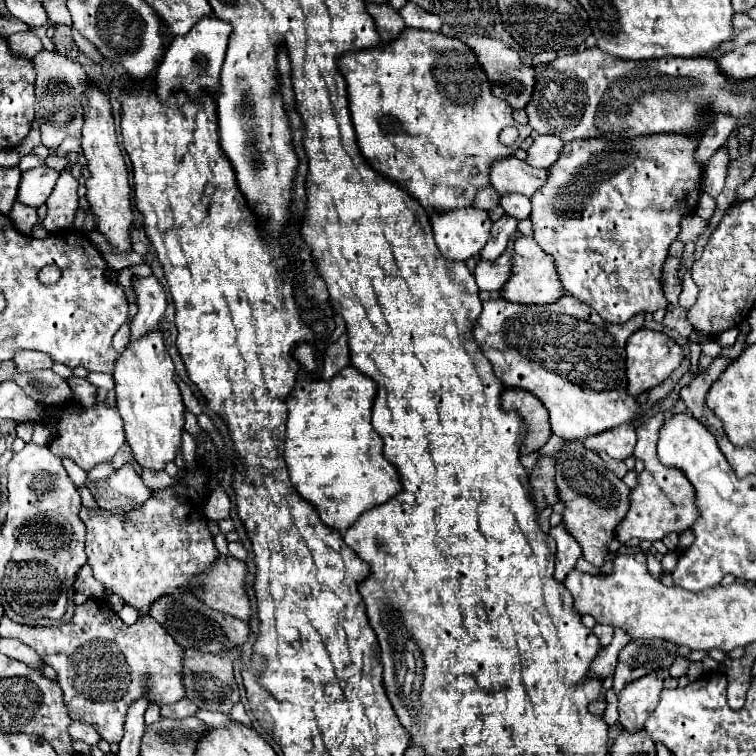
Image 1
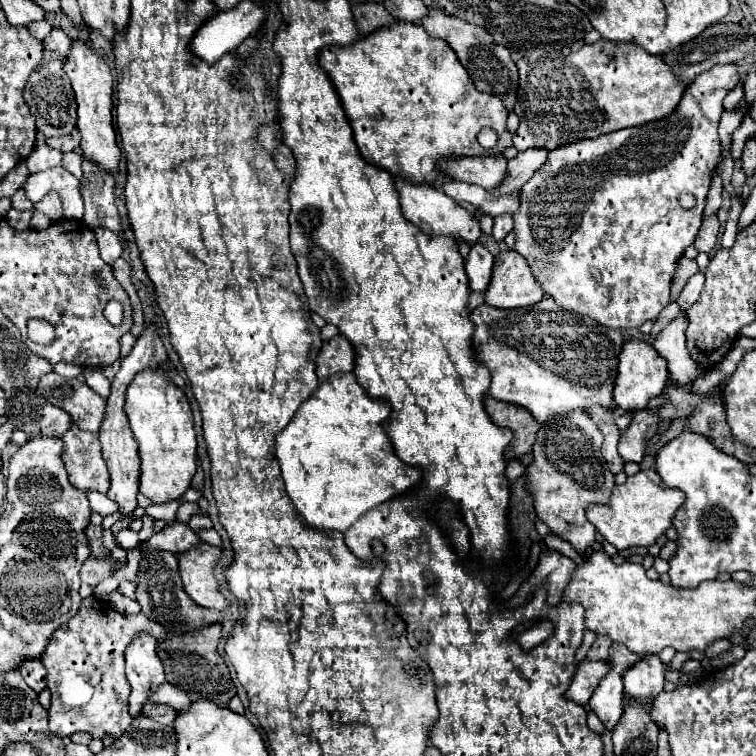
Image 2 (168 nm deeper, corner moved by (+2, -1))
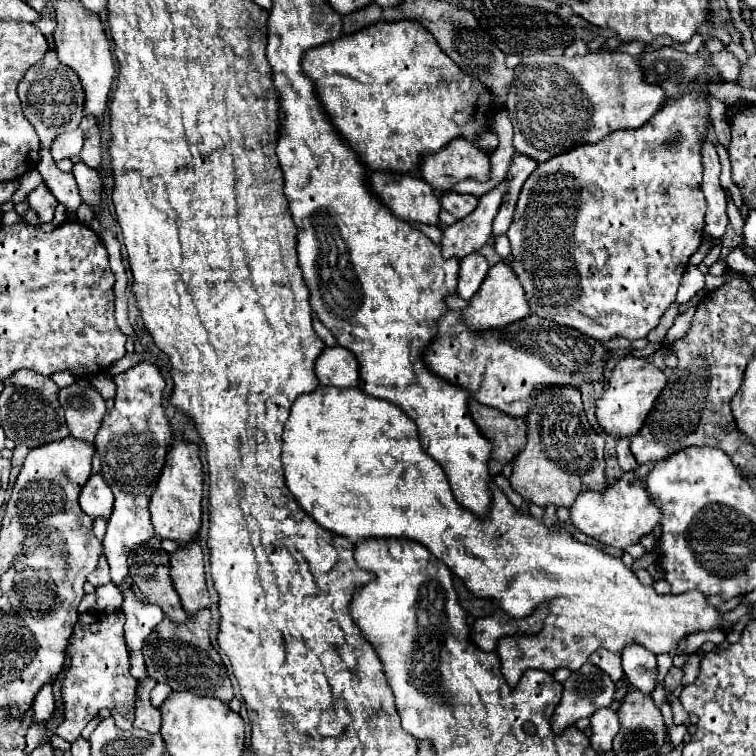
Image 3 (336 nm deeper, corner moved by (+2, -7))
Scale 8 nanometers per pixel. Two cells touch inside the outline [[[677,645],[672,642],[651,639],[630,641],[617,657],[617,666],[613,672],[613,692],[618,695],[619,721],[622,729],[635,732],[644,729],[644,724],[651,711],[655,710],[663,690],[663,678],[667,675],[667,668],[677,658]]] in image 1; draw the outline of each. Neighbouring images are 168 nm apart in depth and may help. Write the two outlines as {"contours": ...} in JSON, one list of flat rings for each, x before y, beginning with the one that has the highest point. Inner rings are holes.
{"contours":[[[651,639,630,641,617,657,617,666,613,672,613,692,617,695,627,684,650,674,653,670,667,672,667,668,677,658,677,645,672,642]],[[663,669,653,670,621,690,618,695,618,725,622,729,632,732,644,729,645,721,659,703,663,678,666,675,667,672]]]}

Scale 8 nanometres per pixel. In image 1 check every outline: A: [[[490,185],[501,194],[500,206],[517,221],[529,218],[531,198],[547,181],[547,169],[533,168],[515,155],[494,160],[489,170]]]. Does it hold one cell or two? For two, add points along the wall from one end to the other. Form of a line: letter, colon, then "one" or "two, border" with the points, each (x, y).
A: two, border (501, 195), (509, 192), (518, 192), (530, 199)

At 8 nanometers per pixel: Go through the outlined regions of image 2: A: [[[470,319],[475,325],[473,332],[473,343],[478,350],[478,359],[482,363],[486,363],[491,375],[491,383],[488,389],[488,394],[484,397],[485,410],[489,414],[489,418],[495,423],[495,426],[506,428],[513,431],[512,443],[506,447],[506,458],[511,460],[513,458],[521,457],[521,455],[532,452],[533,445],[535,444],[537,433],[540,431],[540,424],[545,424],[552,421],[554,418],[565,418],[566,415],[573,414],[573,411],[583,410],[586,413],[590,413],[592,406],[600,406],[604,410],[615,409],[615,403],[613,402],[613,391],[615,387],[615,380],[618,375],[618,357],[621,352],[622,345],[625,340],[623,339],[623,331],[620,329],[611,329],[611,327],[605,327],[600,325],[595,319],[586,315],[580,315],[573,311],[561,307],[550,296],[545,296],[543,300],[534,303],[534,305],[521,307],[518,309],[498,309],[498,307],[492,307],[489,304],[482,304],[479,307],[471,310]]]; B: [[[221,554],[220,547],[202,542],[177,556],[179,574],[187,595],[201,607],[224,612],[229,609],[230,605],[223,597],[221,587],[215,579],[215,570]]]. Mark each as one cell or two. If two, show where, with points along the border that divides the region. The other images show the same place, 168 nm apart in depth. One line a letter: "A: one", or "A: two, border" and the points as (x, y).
A: two, border (488, 394), (499, 400), (518, 403), (539, 424)
B: one

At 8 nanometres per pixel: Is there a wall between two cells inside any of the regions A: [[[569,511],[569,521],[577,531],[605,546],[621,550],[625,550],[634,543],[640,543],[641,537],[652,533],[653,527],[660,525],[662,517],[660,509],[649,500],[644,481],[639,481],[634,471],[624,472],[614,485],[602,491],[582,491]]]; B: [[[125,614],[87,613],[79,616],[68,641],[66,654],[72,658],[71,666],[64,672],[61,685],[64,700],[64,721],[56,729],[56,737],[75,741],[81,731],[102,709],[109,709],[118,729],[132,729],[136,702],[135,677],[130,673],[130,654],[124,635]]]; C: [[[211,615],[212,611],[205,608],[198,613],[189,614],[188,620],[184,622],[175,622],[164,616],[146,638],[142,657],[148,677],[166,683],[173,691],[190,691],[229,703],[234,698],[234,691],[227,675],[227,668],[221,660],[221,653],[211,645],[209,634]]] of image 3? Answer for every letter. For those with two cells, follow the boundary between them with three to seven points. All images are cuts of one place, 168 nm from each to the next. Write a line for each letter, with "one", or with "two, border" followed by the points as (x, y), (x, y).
A: one
B: one
C: one

